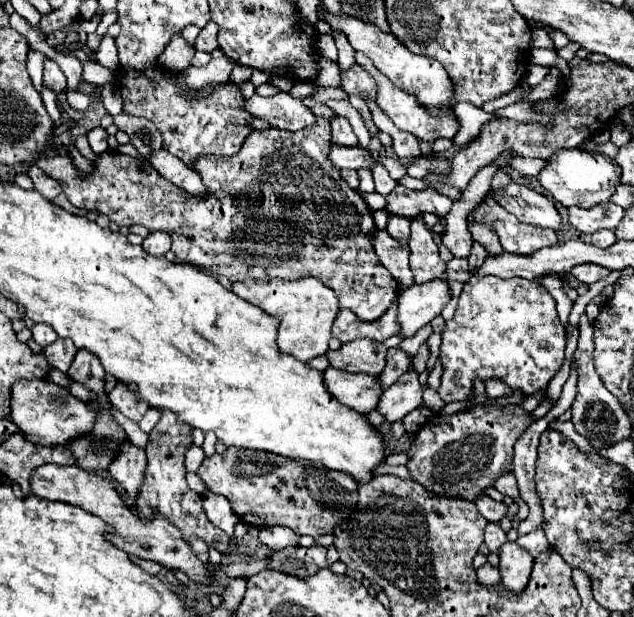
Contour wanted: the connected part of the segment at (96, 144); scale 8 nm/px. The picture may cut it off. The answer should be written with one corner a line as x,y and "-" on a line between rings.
94,128
87,134
88,142
90,142
90,148
96,152
96,154
102,154
108,150
108,144
106,144
106,130
104,128

